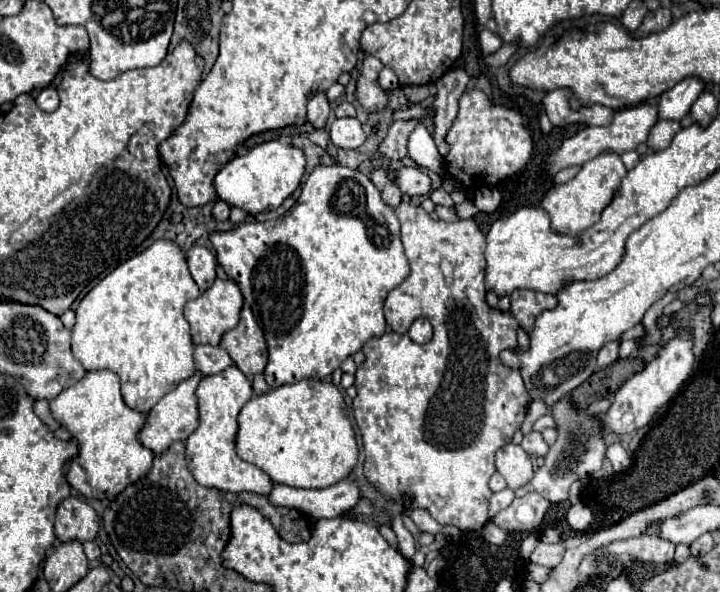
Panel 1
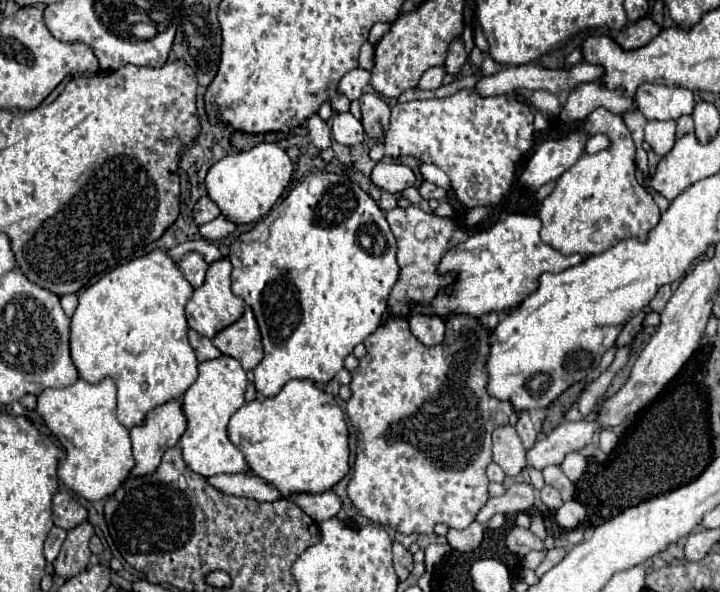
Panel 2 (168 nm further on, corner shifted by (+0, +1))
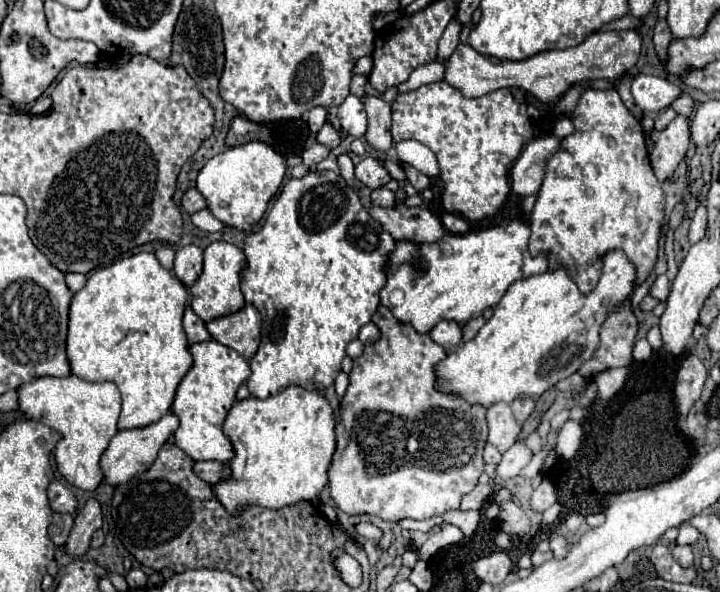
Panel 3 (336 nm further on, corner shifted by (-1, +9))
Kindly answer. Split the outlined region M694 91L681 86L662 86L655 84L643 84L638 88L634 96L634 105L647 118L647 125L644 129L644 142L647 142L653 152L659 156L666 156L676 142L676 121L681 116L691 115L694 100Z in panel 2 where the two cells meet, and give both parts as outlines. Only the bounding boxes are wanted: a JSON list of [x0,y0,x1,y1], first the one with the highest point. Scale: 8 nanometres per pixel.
[[634,84,694,120],[644,120,676,156]]

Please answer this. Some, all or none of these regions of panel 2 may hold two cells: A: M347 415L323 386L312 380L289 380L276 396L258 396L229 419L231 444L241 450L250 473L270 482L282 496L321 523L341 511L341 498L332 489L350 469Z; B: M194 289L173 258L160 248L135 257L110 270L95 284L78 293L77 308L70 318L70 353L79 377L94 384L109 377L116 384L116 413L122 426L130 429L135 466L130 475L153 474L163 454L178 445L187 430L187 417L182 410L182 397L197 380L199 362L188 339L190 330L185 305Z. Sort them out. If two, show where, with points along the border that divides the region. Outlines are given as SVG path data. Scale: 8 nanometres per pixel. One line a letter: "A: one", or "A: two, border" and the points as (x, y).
A: two, border (331, 489), (318, 493), (307, 491), (293, 492), (285, 498)
B: two, border (181, 397), (168, 399), (153, 407), (140, 423), (129, 428)

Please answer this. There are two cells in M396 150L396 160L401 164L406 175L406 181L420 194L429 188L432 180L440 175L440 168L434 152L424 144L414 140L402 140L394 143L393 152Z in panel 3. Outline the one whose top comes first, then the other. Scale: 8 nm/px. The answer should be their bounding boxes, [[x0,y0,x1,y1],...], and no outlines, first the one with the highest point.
[[393,140,439,180],[401,163,432,194]]

